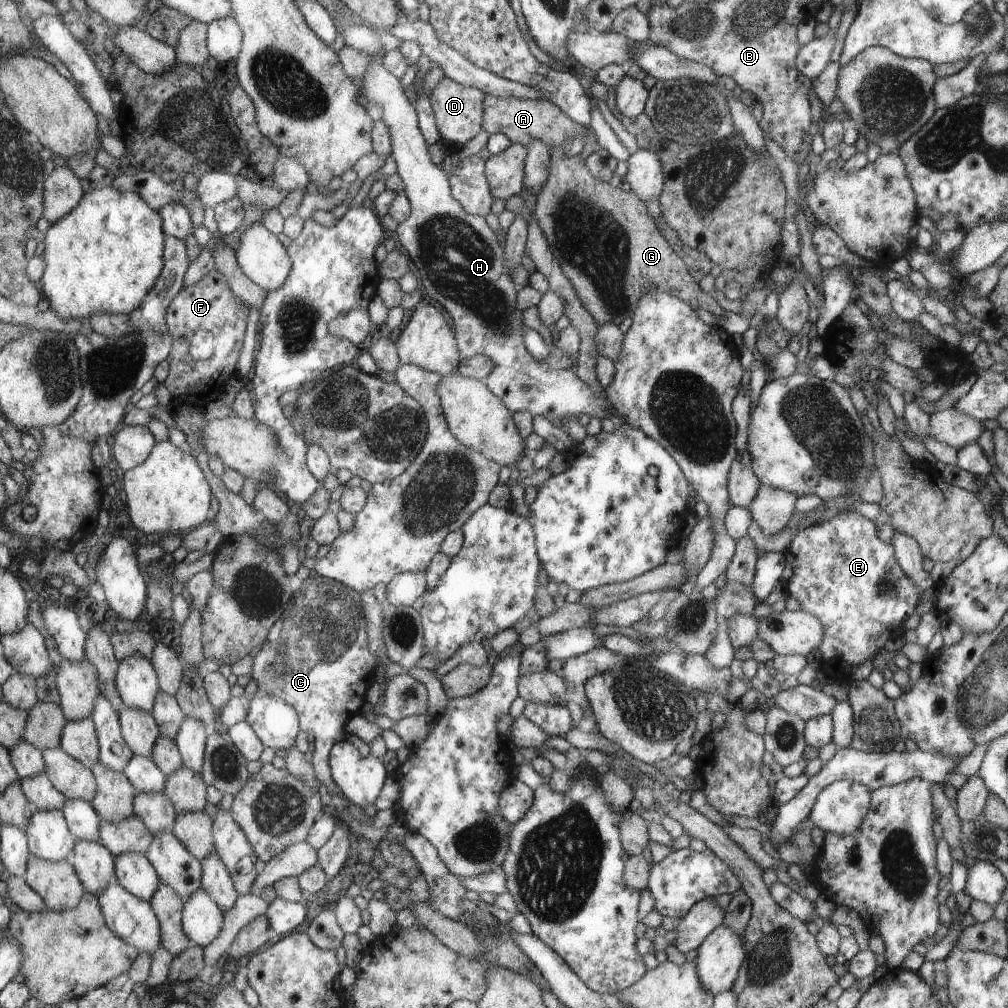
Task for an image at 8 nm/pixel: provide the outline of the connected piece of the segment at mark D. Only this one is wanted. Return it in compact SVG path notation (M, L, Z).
M445 77L436 88L432 90L432 93L429 94L429 102L433 109L433 116L436 119L435 122L437 123L441 139L451 142L454 148L462 147L464 144L474 139L482 129L483 101L485 96L486 95L482 90L460 85Z

